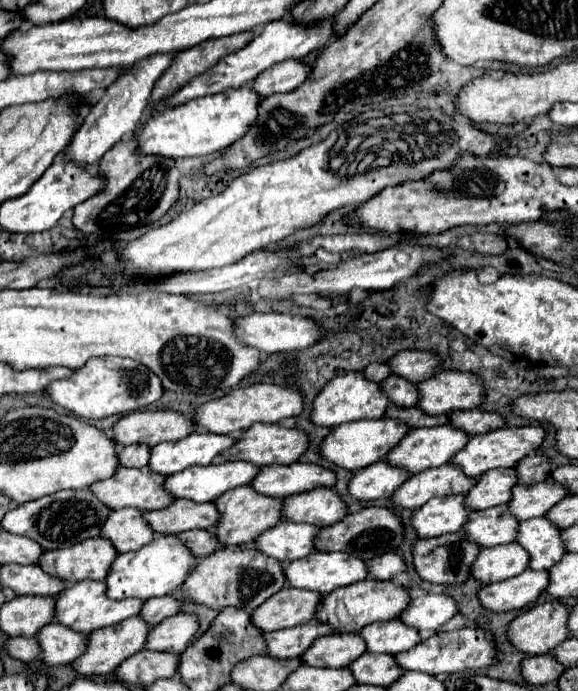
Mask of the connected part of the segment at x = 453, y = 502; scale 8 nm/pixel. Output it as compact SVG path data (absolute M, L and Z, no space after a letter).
M464 494L432 498L414 512L412 526L420 538L434 538L450 532L460 532L472 510L466 506Z

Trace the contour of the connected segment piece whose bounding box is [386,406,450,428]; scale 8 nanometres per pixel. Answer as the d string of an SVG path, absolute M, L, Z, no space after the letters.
M390 406L386 412L386 418L396 418L406 422L410 428L422 428L422 426L442 426L450 422L450 416L426 416L424 410L412 408L400 408L400 406Z

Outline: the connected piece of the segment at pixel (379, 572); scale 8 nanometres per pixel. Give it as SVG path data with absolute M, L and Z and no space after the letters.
M388 552L388 554L378 556L372 562L368 562L370 576L378 578L378 580L392 580L396 574L400 574L404 570L406 570L406 562L396 552Z

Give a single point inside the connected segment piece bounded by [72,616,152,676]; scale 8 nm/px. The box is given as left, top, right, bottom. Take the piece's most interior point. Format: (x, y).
(108, 647)

